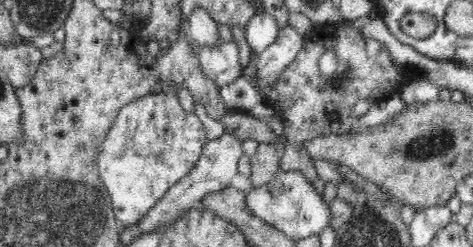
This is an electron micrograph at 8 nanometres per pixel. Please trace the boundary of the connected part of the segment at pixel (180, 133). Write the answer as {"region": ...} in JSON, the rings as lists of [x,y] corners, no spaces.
{"region":[[[171,92],[145,95],[121,108],[101,143],[101,151],[98,155],[101,181],[109,195],[114,217],[119,225],[125,226],[126,229],[139,225],[169,189],[185,179],[195,169],[207,140],[205,128],[199,117],[181,106],[179,98]]]}

